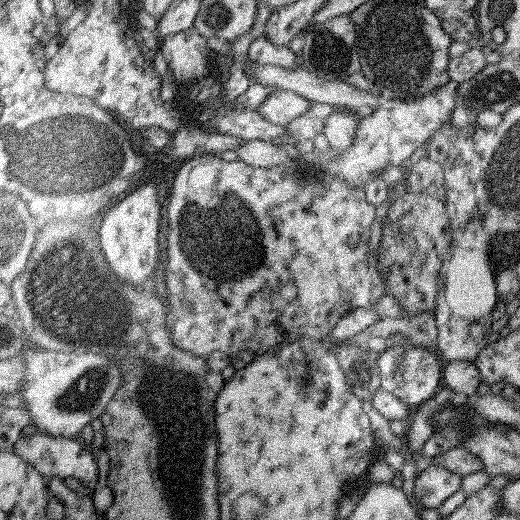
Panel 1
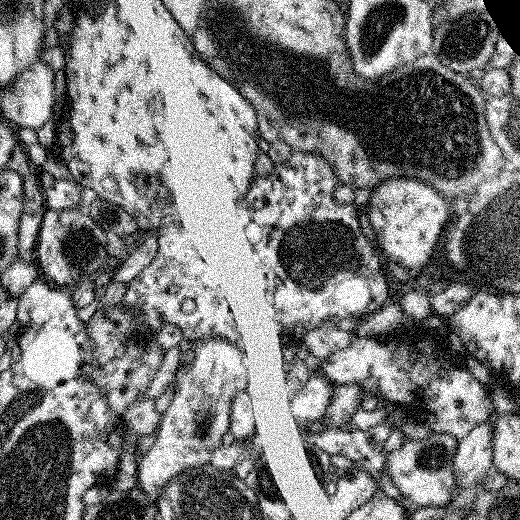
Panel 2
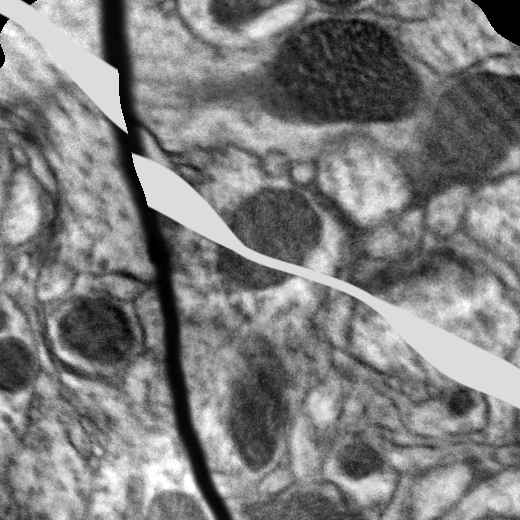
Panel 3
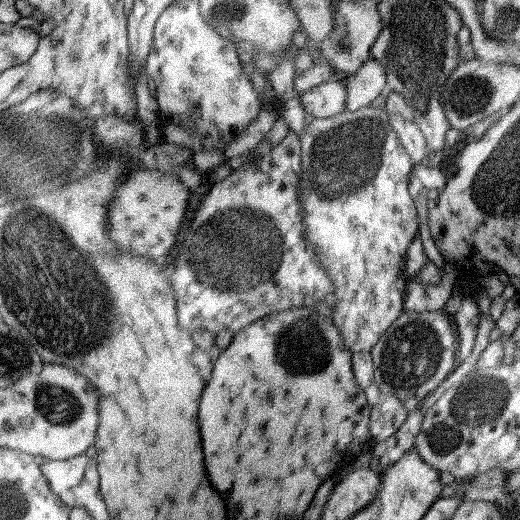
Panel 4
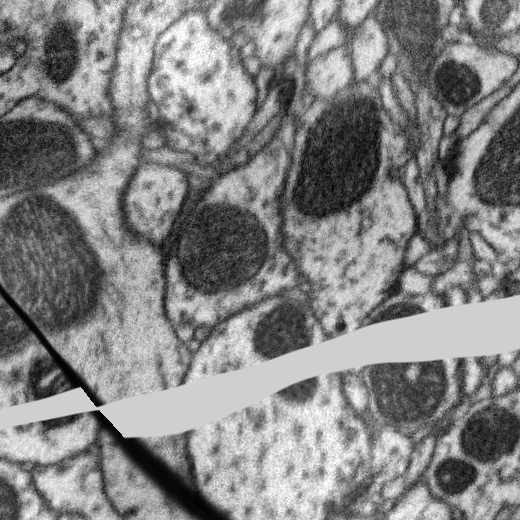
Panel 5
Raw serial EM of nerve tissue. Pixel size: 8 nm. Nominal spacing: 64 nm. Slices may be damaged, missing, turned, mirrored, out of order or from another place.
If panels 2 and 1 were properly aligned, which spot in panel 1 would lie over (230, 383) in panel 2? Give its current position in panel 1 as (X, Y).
(343, 150)

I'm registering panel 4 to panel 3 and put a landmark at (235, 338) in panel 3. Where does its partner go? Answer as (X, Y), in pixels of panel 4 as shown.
(321, 210)

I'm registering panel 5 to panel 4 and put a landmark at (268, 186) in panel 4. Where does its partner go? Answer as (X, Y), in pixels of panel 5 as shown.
(260, 189)

